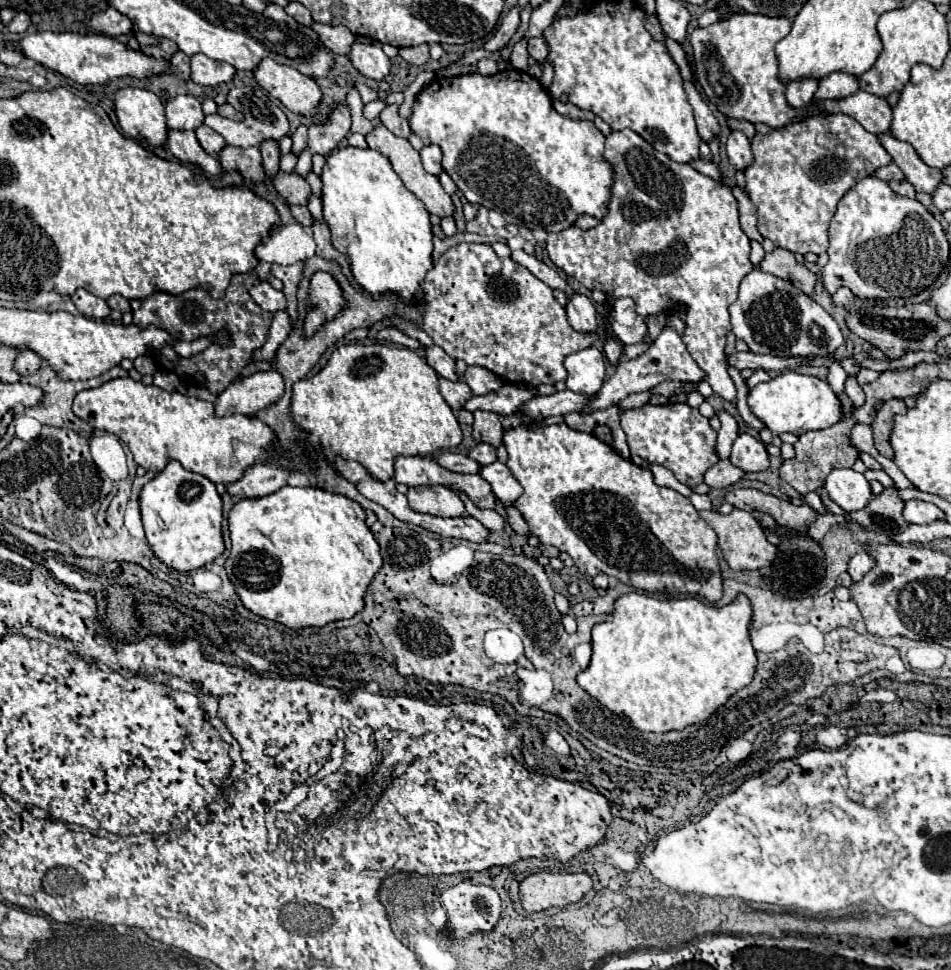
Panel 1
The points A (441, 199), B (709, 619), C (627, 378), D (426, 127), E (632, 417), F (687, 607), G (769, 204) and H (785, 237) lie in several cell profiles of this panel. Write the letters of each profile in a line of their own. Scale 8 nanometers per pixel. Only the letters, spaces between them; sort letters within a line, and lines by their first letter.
A
B F
C
D
E
G H

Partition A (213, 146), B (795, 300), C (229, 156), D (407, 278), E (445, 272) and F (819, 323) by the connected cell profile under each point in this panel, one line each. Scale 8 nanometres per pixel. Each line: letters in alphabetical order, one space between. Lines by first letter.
A
B F
C
D
E

